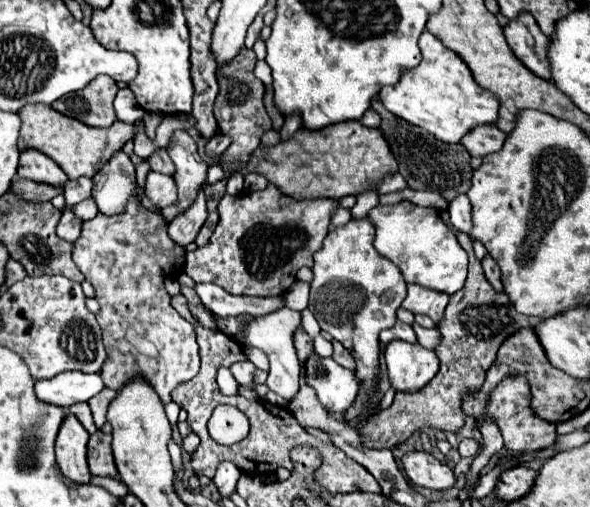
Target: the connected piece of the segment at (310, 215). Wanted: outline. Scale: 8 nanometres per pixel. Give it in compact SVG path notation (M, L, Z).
M268 183L262 191L252 193L238 193L238 195L224 195L218 213L220 221L216 225L210 243L198 247L196 251L186 253L186 275L190 275L196 283L216 283L232 295L256 295L256 297L276 297L282 295L294 281L296 271L300 267L312 267L312 255L322 247L330 231L332 213L340 207L336 199L318 197L314 201L294 201L294 197L286 197L276 185Z

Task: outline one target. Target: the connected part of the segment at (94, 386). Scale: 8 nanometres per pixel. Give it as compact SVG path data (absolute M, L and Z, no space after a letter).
M66 371L50 379L36 379L34 393L42 403L50 403L50 405L68 409L74 403L88 401L90 397L100 393L102 387L104 383L98 373Z

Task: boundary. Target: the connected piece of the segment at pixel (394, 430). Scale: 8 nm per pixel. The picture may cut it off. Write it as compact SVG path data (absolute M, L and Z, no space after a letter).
M458 233L456 237L460 245L468 253L468 279L464 287L450 297L450 303L446 307L446 317L438 325L442 333L442 343L436 347L438 359L440 359L440 371L430 381L430 385L422 387L416 393L404 393L396 391L394 403L368 417L360 423L358 435L362 437L362 445L370 449L390 449L398 443L404 443L412 433L426 429L440 429L440 431L460 431L460 427L466 423L466 413L462 413L462 401L468 395L476 395L478 389L484 385L486 371L494 363L496 351L502 345L506 337L516 333L524 327L534 327L542 323L540 317L526 317L510 305L510 297L506 293L498 293L490 281L484 275L482 263L474 255L472 239L466 233Z

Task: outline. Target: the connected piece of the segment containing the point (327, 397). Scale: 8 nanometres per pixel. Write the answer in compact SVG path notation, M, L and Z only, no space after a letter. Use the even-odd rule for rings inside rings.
M316 351L304 363L304 379L330 415L344 413L358 397L360 381L356 373L338 365L332 357L320 357Z

